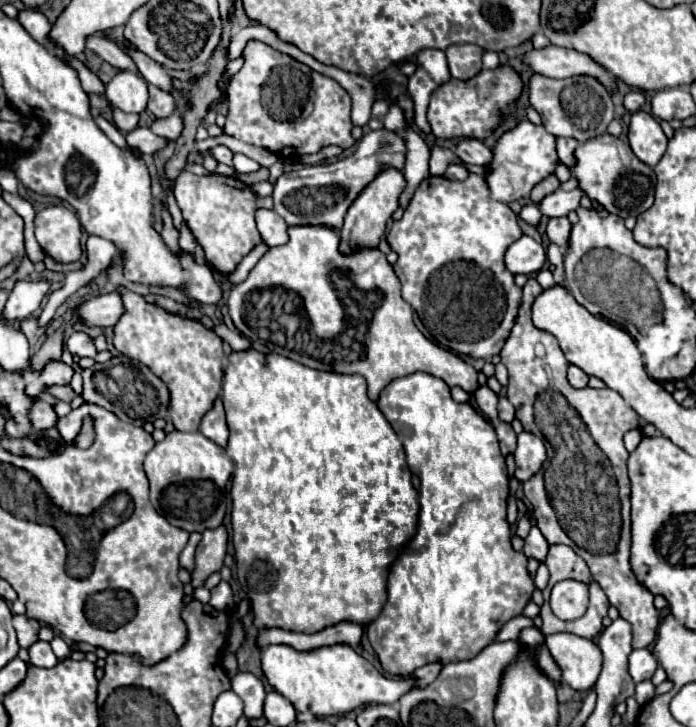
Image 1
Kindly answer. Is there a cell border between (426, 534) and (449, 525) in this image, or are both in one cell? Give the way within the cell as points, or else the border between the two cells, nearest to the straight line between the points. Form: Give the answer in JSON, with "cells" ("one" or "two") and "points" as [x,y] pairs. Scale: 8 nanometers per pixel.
{"cells":"one","points":[[437,524]]}

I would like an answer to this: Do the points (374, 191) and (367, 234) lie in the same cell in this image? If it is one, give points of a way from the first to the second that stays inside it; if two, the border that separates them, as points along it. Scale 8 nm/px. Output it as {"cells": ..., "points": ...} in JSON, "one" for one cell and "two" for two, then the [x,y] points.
{"cells":"one","points":[[372,212]]}

